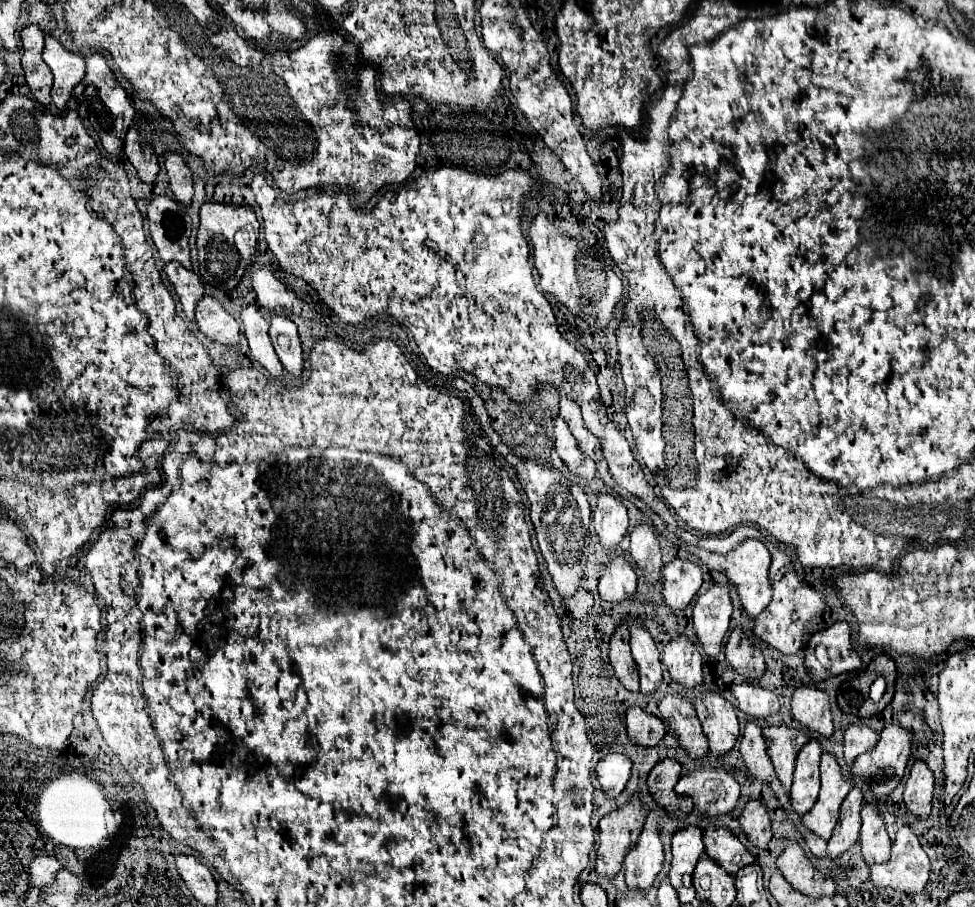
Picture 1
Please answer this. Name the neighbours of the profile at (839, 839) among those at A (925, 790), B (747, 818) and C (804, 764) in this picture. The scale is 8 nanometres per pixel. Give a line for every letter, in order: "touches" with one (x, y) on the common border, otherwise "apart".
A: apart
B: apart
C: apart

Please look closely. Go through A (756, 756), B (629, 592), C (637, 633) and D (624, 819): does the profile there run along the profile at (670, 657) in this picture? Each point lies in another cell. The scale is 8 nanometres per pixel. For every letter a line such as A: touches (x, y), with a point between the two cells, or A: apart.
A: apart
B: apart
C: touches (661, 662)
D: apart

